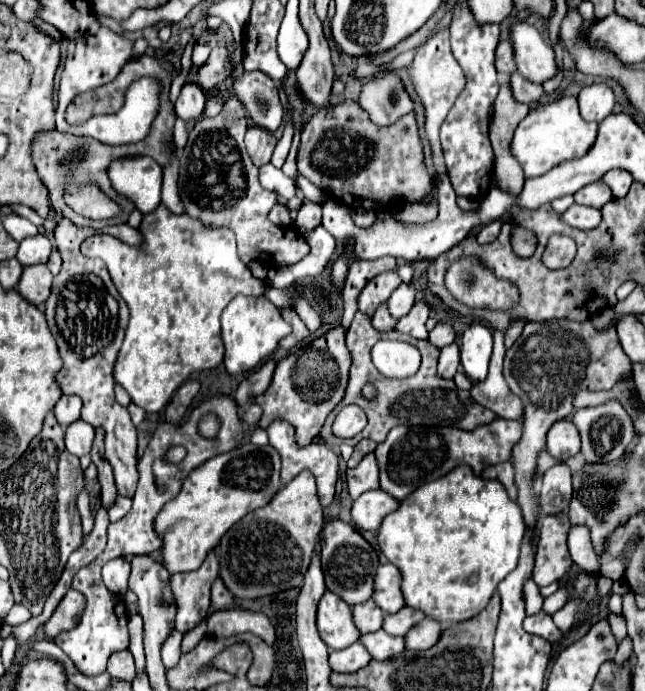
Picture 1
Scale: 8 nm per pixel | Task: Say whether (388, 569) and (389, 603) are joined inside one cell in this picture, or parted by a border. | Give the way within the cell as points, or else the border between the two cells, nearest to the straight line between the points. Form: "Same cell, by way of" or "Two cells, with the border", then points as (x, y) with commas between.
Same cell, by way of (388, 586)

